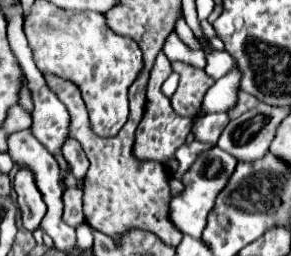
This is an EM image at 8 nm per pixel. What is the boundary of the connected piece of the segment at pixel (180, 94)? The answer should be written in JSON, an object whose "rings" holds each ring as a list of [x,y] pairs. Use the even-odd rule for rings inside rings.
{"rings":[[[175,61],[171,63],[173,71],[180,76],[178,88],[172,96],[171,105],[179,115],[193,119],[199,113],[203,95],[207,93],[213,79],[202,69]]]}

